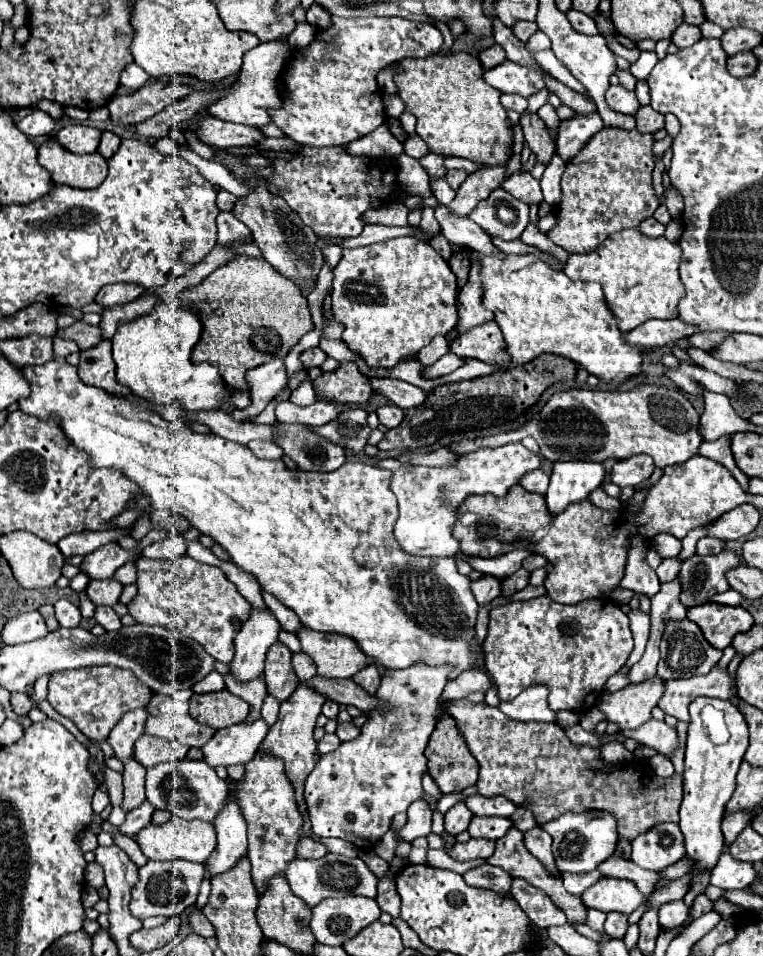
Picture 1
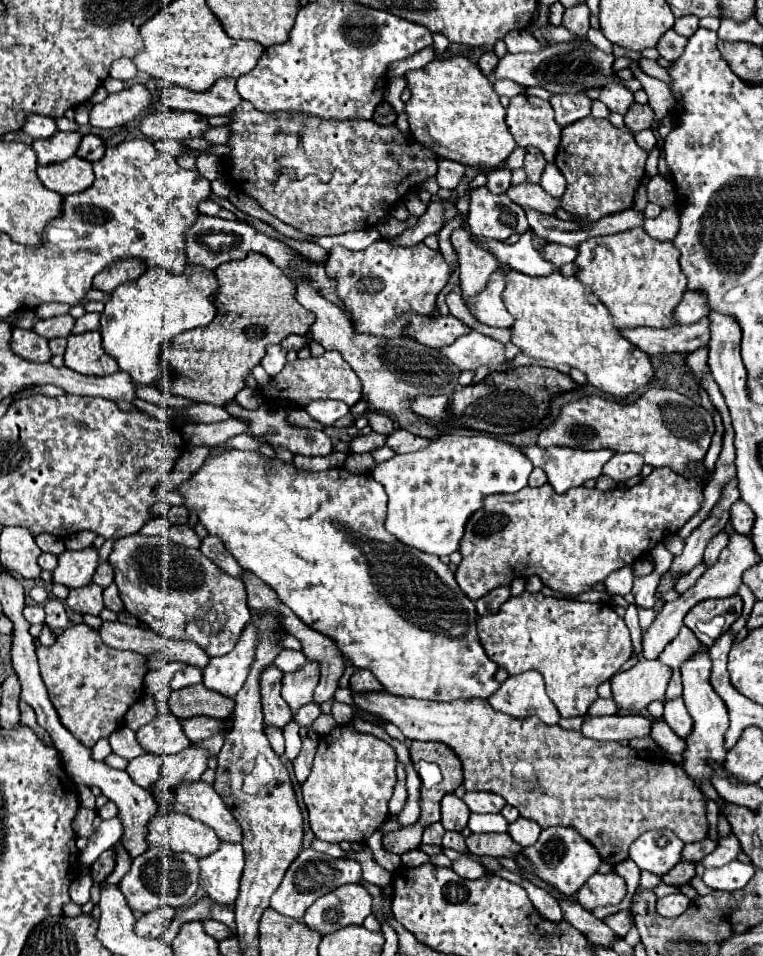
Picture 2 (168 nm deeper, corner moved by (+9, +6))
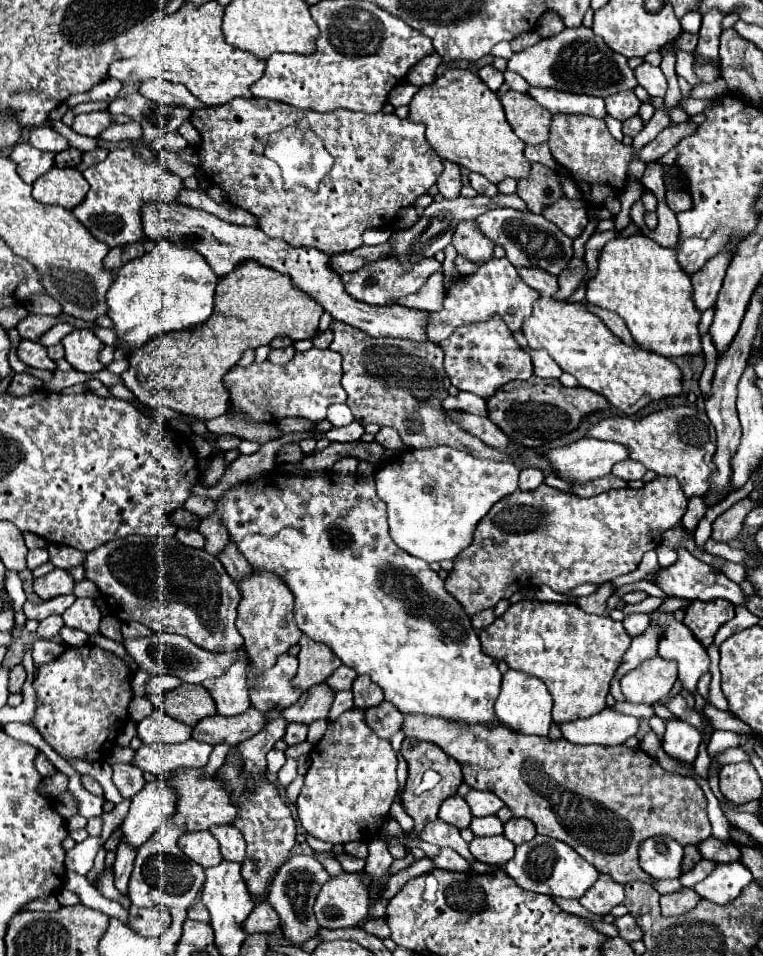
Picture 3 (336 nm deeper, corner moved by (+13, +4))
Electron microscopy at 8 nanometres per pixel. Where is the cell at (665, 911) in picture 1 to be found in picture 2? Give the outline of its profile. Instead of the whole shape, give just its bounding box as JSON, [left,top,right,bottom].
[657,892,691,918]

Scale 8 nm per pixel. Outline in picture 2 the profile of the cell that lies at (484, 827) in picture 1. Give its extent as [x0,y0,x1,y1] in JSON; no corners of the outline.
[467,814,507,832]

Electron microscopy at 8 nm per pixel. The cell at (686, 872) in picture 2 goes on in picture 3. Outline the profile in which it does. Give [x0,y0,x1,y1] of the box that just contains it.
[683,846,701,872]

